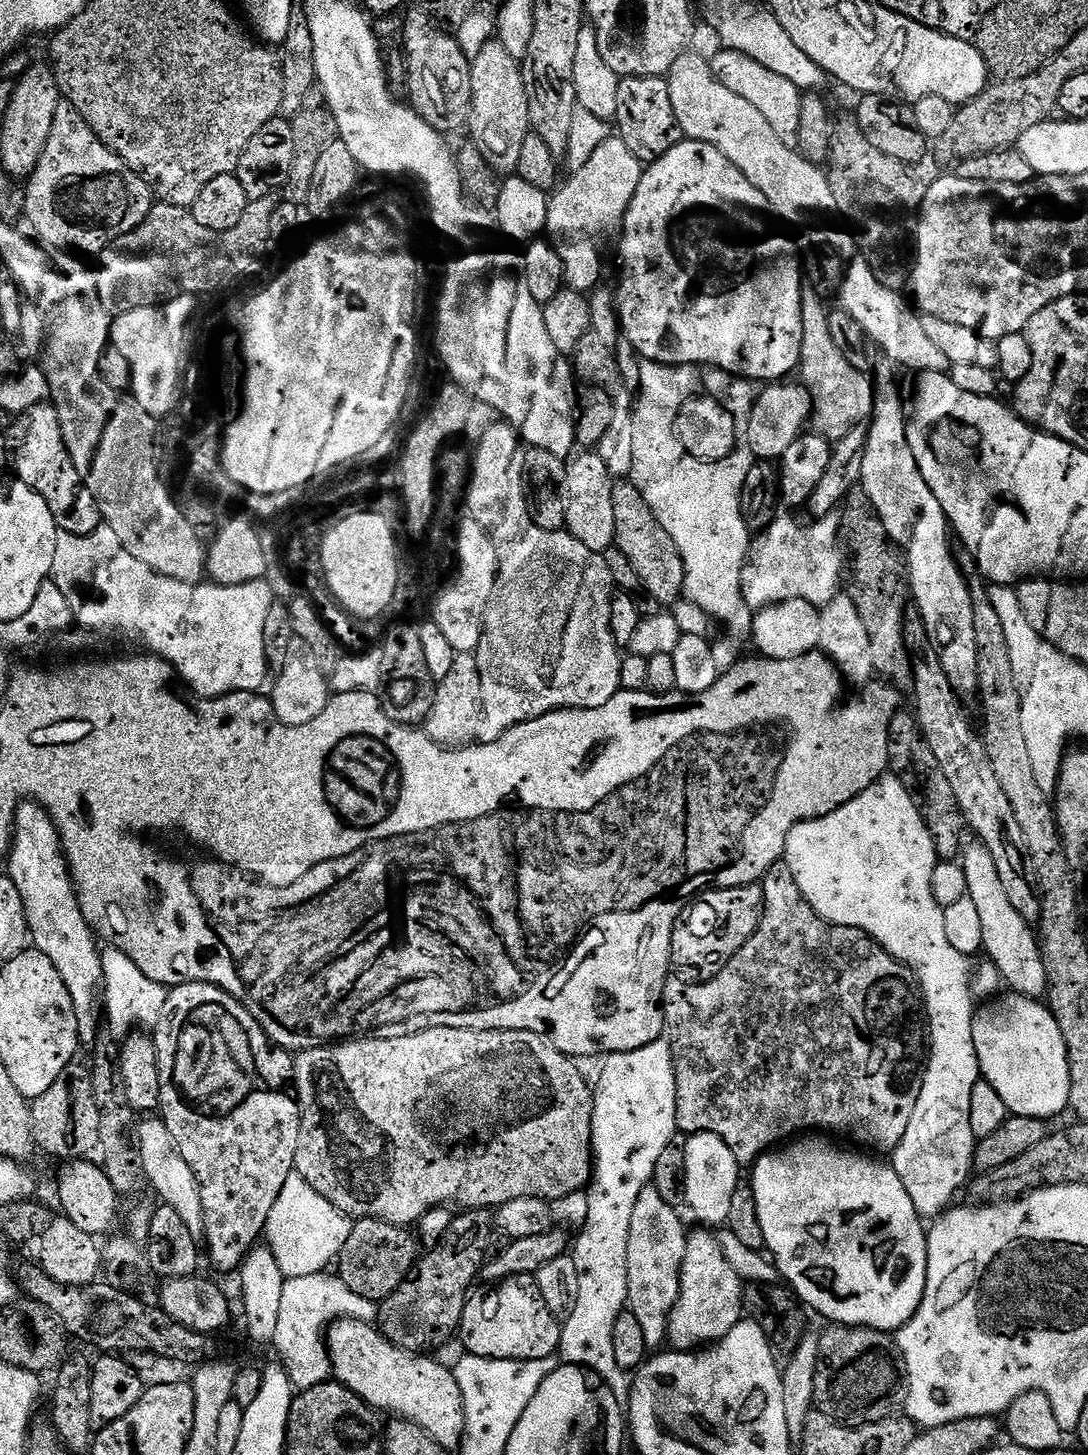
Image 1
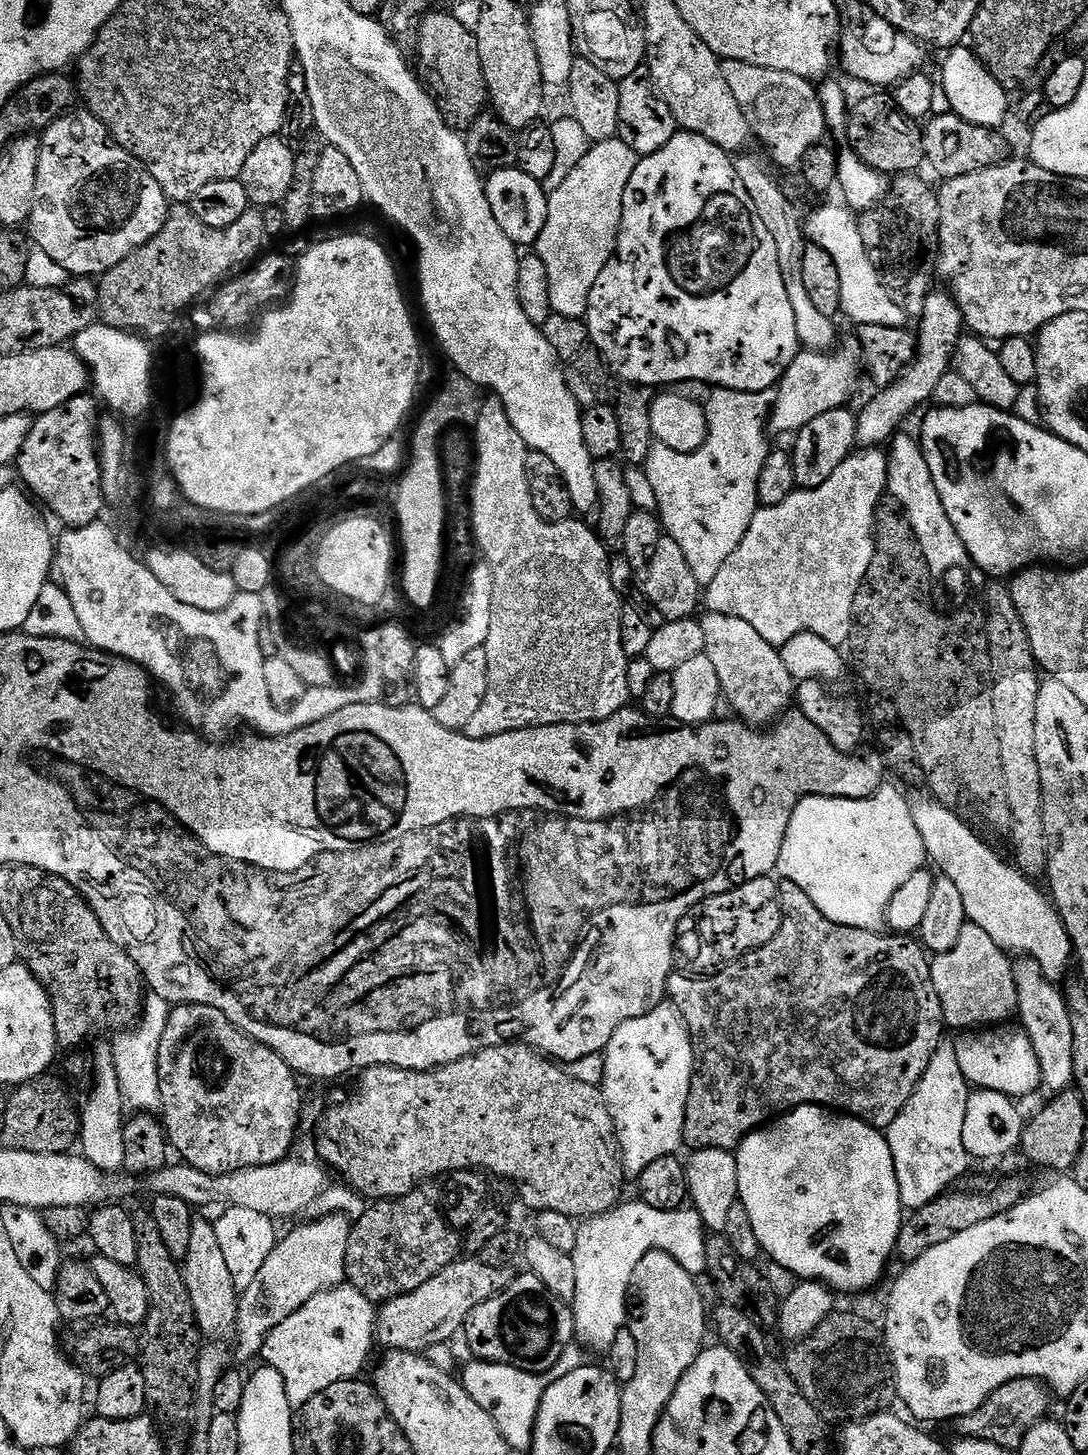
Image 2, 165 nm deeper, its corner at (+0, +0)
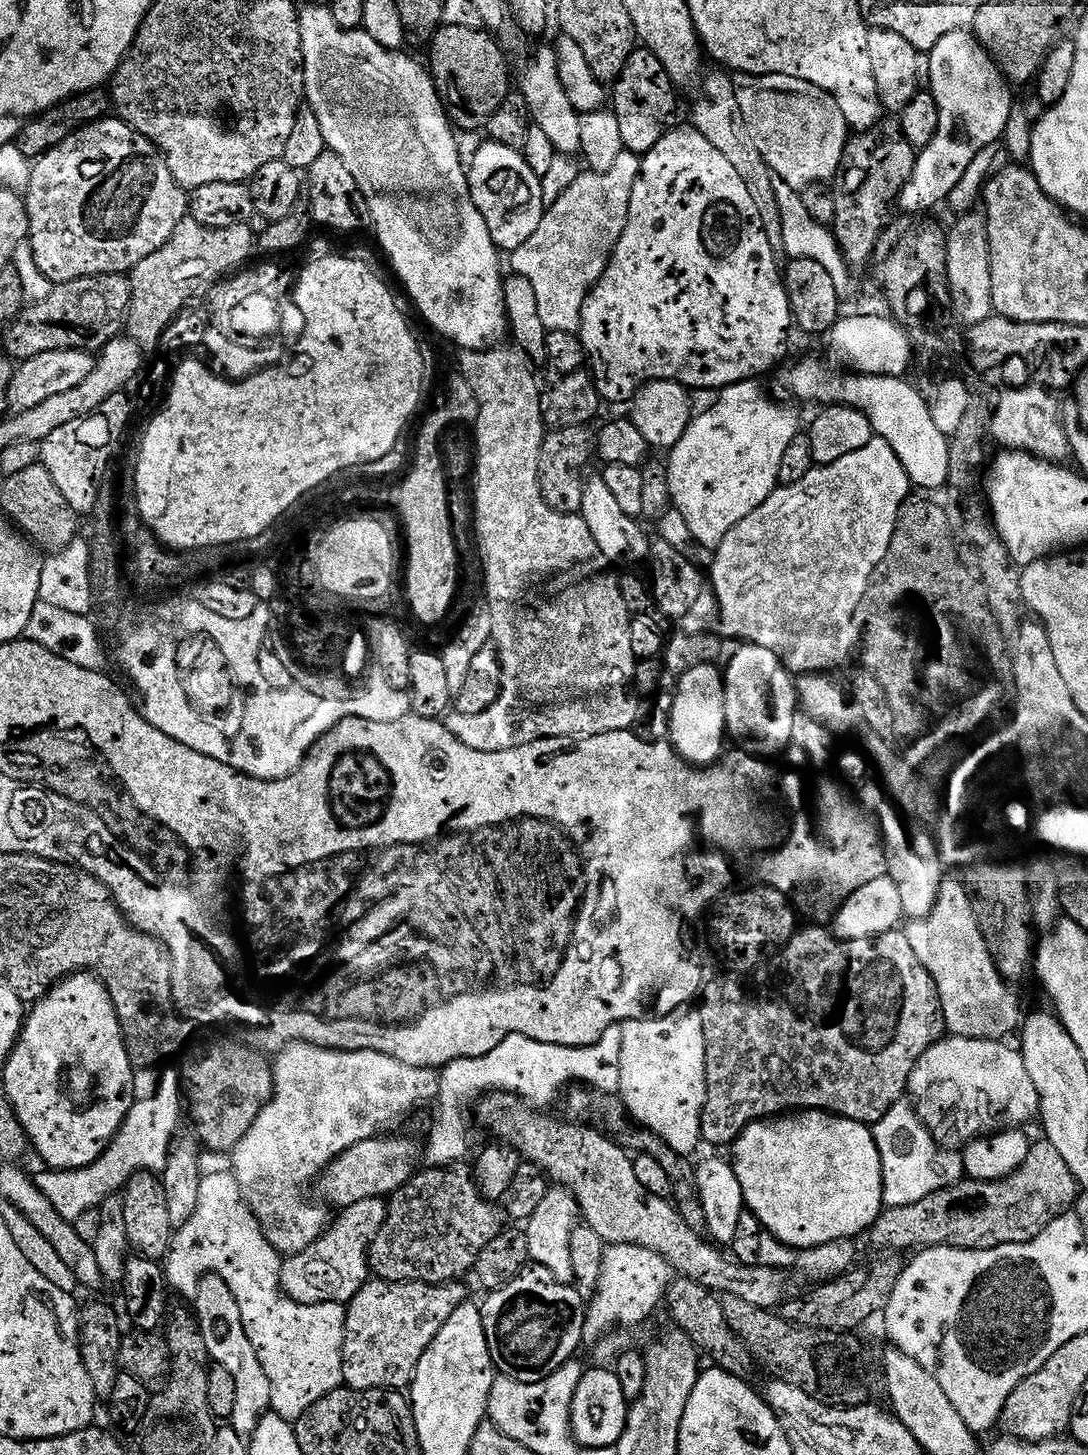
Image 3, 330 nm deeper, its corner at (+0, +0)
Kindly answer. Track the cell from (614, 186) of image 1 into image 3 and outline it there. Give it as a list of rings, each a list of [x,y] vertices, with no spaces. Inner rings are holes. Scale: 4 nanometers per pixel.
[[[624,149],[618,154],[618,158],[605,168],[588,170],[586,174],[579,173],[557,202],[549,205],[538,229],[534,234],[530,234],[530,239],[522,242],[522,246],[518,246],[518,250],[511,253],[511,271],[517,276],[527,278],[530,286],[534,286],[534,294],[538,297],[538,315],[542,318],[542,326],[549,332],[566,330],[579,333],[582,306],[591,294],[592,287],[602,278],[613,250],[621,240],[621,232],[629,220],[630,199],[633,198],[634,182],[640,176],[640,170],[641,157]]]

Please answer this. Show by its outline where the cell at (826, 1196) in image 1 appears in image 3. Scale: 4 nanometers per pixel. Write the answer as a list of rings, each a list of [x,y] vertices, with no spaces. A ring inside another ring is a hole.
[[[797,1110],[791,1114],[781,1115],[779,1118],[759,1120],[756,1124],[750,1125],[746,1131],[731,1145],[730,1163],[736,1172],[738,1186],[742,1186],[742,1194],[747,1211],[753,1212],[760,1225],[766,1230],[769,1237],[777,1236],[784,1244],[789,1244],[795,1250],[822,1246],[831,1240],[851,1240],[860,1238],[860,1235],[867,1233],[880,1213],[884,1211],[884,1179],[882,1178],[882,1158],[878,1154],[878,1146],[874,1142],[874,1134],[869,1125],[862,1122],[854,1122],[845,1116],[835,1116],[833,1112],[822,1112],[819,1110]]]

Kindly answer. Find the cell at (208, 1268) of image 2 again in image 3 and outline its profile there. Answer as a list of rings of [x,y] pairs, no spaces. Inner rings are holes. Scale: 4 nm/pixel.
[[[203,1276],[194,1297],[194,1315],[200,1323],[202,1338],[206,1338],[206,1350],[215,1363],[226,1366],[228,1373],[234,1378],[234,1414],[230,1417],[231,1428],[238,1435],[251,1437],[264,1416],[271,1409],[270,1380],[258,1362],[254,1347],[246,1336],[242,1324],[242,1313],[238,1310],[238,1301],[230,1294],[230,1286],[217,1276]]]

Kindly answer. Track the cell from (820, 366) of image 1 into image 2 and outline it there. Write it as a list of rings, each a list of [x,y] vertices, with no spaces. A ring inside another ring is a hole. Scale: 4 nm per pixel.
[[[748,154],[737,155],[734,160],[738,170],[738,179],[742,181],[742,186],[746,186],[746,194],[750,194],[750,202],[754,202],[754,210],[758,214],[758,218],[762,218],[762,223],[765,224],[766,230],[770,230],[770,238],[774,242],[774,247],[778,250],[778,270],[782,270],[782,282],[786,282],[786,294],[790,294],[790,307],[794,310],[794,326],[798,326],[800,343],[808,350],[831,349],[837,343],[836,328],[832,325],[835,324],[833,317],[821,314],[814,307],[814,302],[810,298],[810,293],[806,291],[806,286],[802,286],[802,254],[806,243],[806,224],[802,219],[802,212],[800,216],[799,210],[792,205],[791,198],[780,189],[779,182],[768,173],[769,165],[767,163],[764,165],[756,156],[744,155]]]

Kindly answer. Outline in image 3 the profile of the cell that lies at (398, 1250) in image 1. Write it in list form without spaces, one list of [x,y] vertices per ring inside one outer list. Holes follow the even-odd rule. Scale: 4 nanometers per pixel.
[[[464,1162],[417,1171],[402,1188],[392,1193],[387,1206],[386,1222],[382,1230],[378,1230],[368,1251],[368,1267],[375,1279],[385,1280],[388,1284],[451,1284],[463,1281],[463,1276],[475,1269],[478,1254],[482,1254],[482,1250],[486,1250],[486,1246],[490,1246],[497,1234],[506,1228],[501,1209],[493,1201],[482,1198],[471,1167]]]

